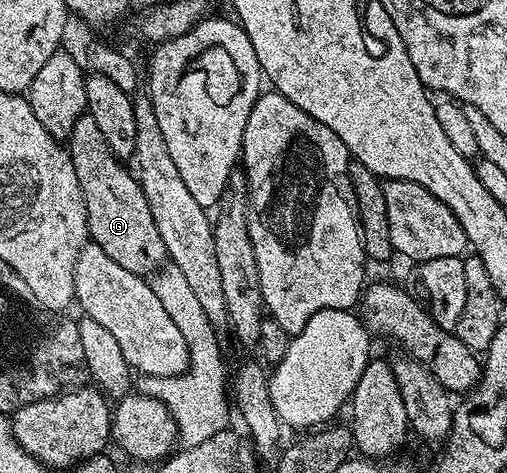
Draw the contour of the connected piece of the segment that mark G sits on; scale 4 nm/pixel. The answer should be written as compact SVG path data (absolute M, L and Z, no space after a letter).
M88 114L81 115L75 122L67 141L69 157L75 166L75 178L79 178L79 190L83 190L83 206L87 206L87 226L89 240L99 245L107 254L107 258L119 262L123 270L131 270L136 276L148 277L166 263L163 238L159 238L159 230L155 230L155 218L151 218L151 206L147 206L147 198L143 194L140 182L132 171L125 169L126 165L118 160L111 146L103 138L95 118Z

